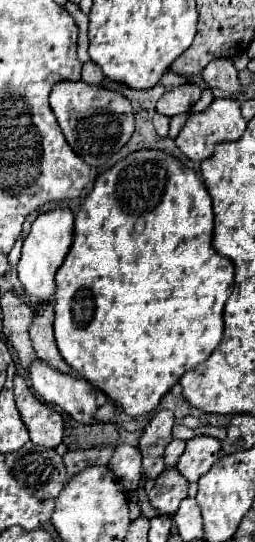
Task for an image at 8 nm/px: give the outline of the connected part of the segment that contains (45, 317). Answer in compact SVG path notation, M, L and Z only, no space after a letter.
M45 305L39 309L29 333L31 333L33 349L37 351L39 359L47 361L49 367L53 367L61 373L73 373L71 367L61 357L57 343L55 343L55 337L53 337L53 307L51 305Z

